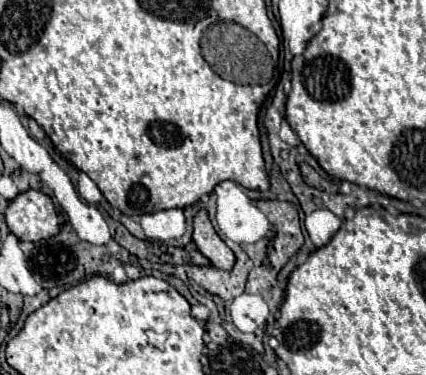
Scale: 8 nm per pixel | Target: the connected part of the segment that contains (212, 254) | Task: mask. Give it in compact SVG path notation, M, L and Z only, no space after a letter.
M200 210L194 216L194 234L192 234L192 240L194 240L196 248L212 262L212 266L216 266L220 270L230 270L234 266L232 250L222 242L222 238L212 228L206 210Z

